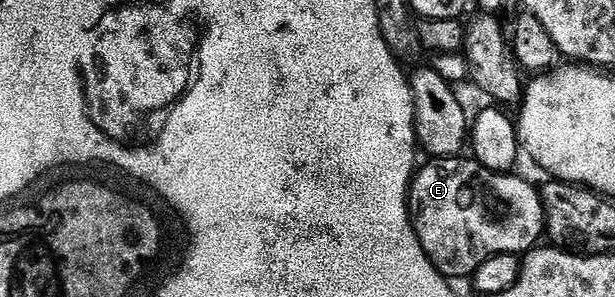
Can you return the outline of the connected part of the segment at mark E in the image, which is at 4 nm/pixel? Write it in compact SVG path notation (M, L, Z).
M466 155L427 160L427 165L424 166L423 169L421 166L421 168L413 174L409 188L408 202L410 221L418 236L419 243L422 244L423 250L430 261L435 263L446 261L444 273L445 276L450 279L453 279L453 277L469 278L480 267L480 263L484 263L490 258L487 249L484 249L484 247L470 245L472 227L480 221L478 217L474 217L474 213L470 211L470 207L464 205L464 185L460 183L460 181L462 181L462 167L467 165L470 160L471 158Z

